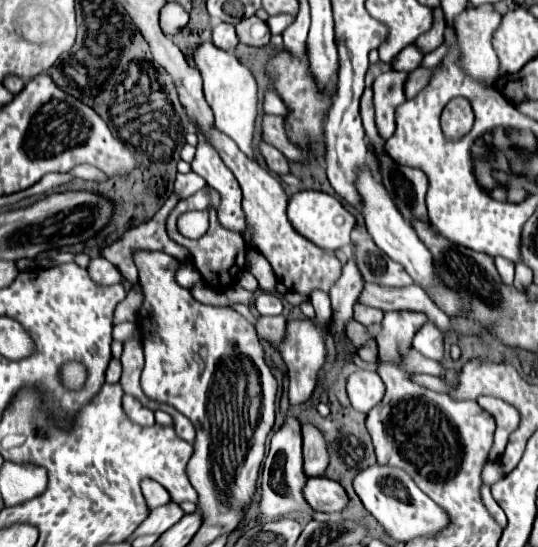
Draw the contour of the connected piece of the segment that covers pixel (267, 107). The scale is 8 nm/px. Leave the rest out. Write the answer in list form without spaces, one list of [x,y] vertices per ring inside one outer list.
[[[266,90],[266,94],[264,94],[264,112],[288,118],[290,108],[286,108],[286,104],[282,102],[282,98],[274,90]]]

